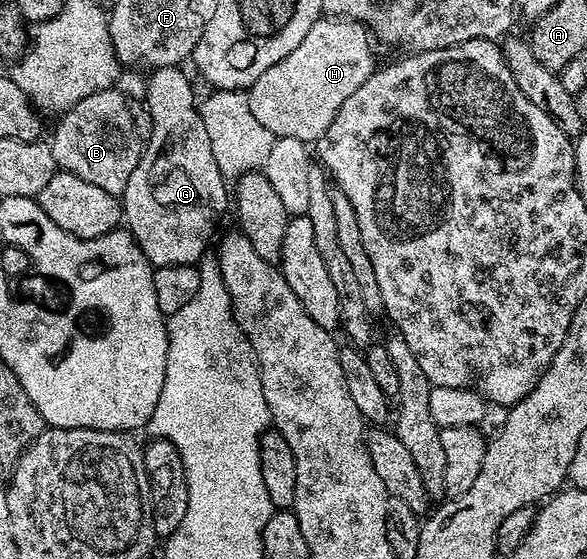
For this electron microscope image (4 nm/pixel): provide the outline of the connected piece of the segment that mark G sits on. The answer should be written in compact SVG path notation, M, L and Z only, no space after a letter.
M160 66L151 74L154 75L146 82L146 98L144 98L146 110L151 114L151 128L148 131L150 143L148 141L145 143L142 151L142 158L136 164L132 176L128 176L128 184L124 188L124 192L120 195L124 222L129 229L130 235L134 237L136 244L142 249L146 259L150 261L151 266L155 268L160 266L192 266L207 253L206 241L210 238L209 230L221 220L222 213L226 210L228 182L227 179L222 177L220 168L216 164L216 156L212 156L212 140L208 140L208 128L202 119L201 109L196 105L196 98L194 102L194 90L190 87L190 82L186 79L185 72L178 66Z

